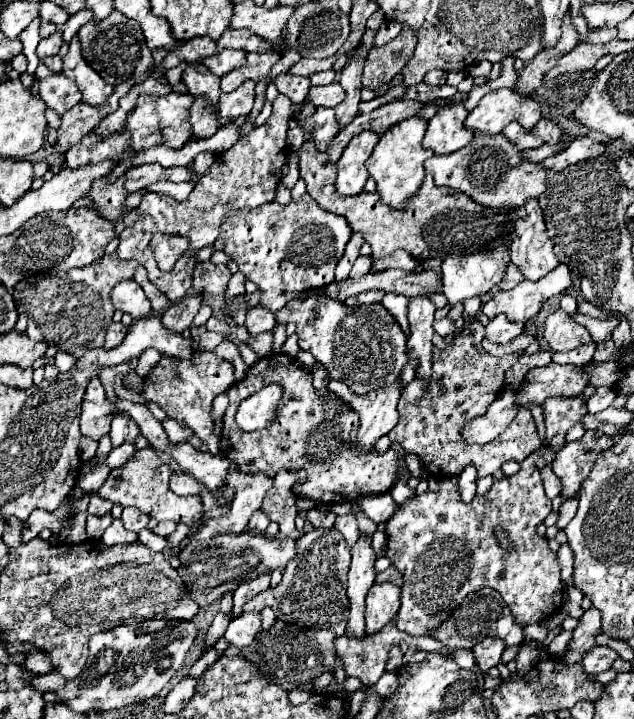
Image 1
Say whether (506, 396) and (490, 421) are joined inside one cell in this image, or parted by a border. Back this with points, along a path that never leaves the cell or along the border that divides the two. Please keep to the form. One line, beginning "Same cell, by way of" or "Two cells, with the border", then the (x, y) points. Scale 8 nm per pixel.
Same cell, by way of (498, 407)

